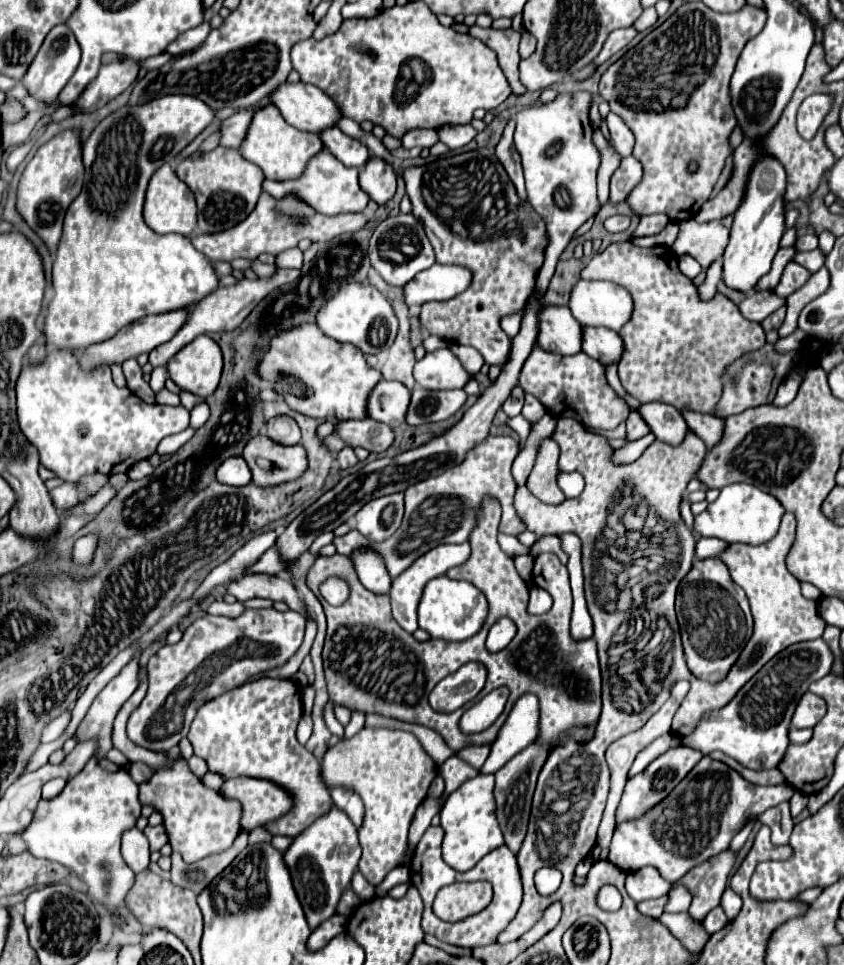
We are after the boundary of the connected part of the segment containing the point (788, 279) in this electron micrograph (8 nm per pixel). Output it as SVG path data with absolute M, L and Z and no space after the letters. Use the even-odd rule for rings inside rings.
M789 261L783 269L783 275L781 275L781 281L779 285L773 289L779 297L789 297L791 293L795 293L799 287L803 287L811 277L811 271L807 271L803 265L795 263L795 261Z

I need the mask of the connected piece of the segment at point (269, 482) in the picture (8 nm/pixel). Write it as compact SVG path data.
M255 437L251 439L245 449L243 449L243 459L247 461L251 473L253 473L253 483L259 487L273 487L273 485L281 485L281 483L289 483L299 479L305 471L307 471L307 451L303 449L303 445L279 445L275 441L271 441L269 437Z

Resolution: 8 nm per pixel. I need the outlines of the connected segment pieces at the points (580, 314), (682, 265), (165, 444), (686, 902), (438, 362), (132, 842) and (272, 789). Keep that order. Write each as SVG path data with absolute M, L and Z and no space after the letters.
M579 281L571 291L569 309L585 327L619 331L633 315L631 293L609 281Z
M681 257L679 259L679 269L681 269L681 273L685 273L687 277L697 277L701 271L703 271L703 267L693 259L693 257Z
M185 429L185 431L177 433L177 435L165 437L165 439L159 443L157 453L159 453L159 455L171 455L171 453L175 453L183 443L187 443L187 441L193 437L193 433L195 433L193 429Z
M675 887L669 891L669 903L667 903L665 911L679 913L679 911L687 911L689 905L691 905L691 893L683 887Z
M449 349L427 353L415 363L415 381L423 389L457 389L469 379L471 375L461 367L459 359Z
M137 827L123 835L123 859L135 873L143 873L149 867L149 842Z
M241 776L225 781L220 791L228 799L237 799L241 803L241 829L245 831L267 825L269 821L287 815L293 807L291 793L273 781Z

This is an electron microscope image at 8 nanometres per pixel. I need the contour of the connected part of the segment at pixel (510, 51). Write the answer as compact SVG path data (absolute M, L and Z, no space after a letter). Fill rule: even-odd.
M469 27L469 35L481 39L487 47L491 47L495 53L497 53L497 59L499 59L499 65L513 89L513 93L521 95L525 93L525 87L519 83L519 53L517 53L517 47L519 47L519 39L521 39L521 33L513 31L513 29L493 29L493 27Z

